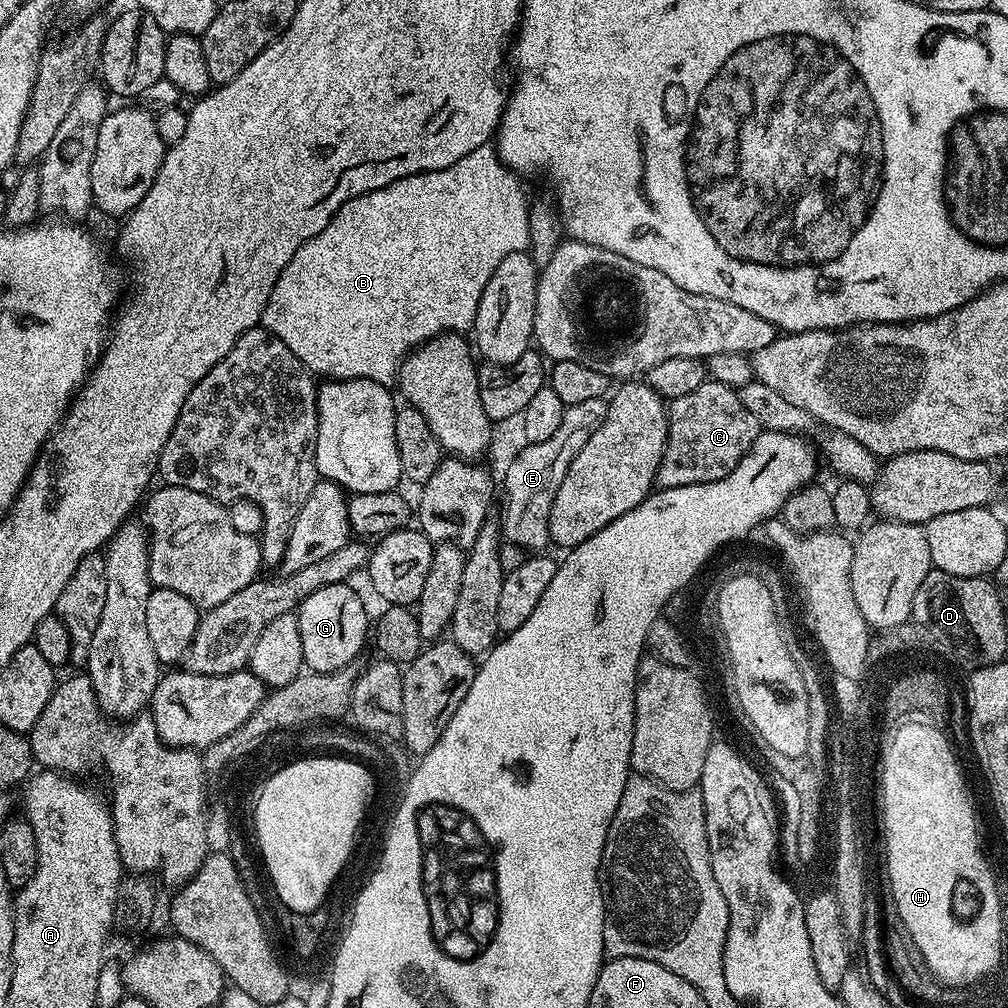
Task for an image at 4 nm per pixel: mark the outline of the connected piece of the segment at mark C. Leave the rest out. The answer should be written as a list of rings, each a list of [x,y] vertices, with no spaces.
[[[711,378],[705,379],[698,390],[671,401],[667,409],[668,437],[656,475],[657,489],[694,486],[726,478],[742,462],[746,450],[750,450],[754,438],[762,431],[758,418],[742,406],[739,391]]]

